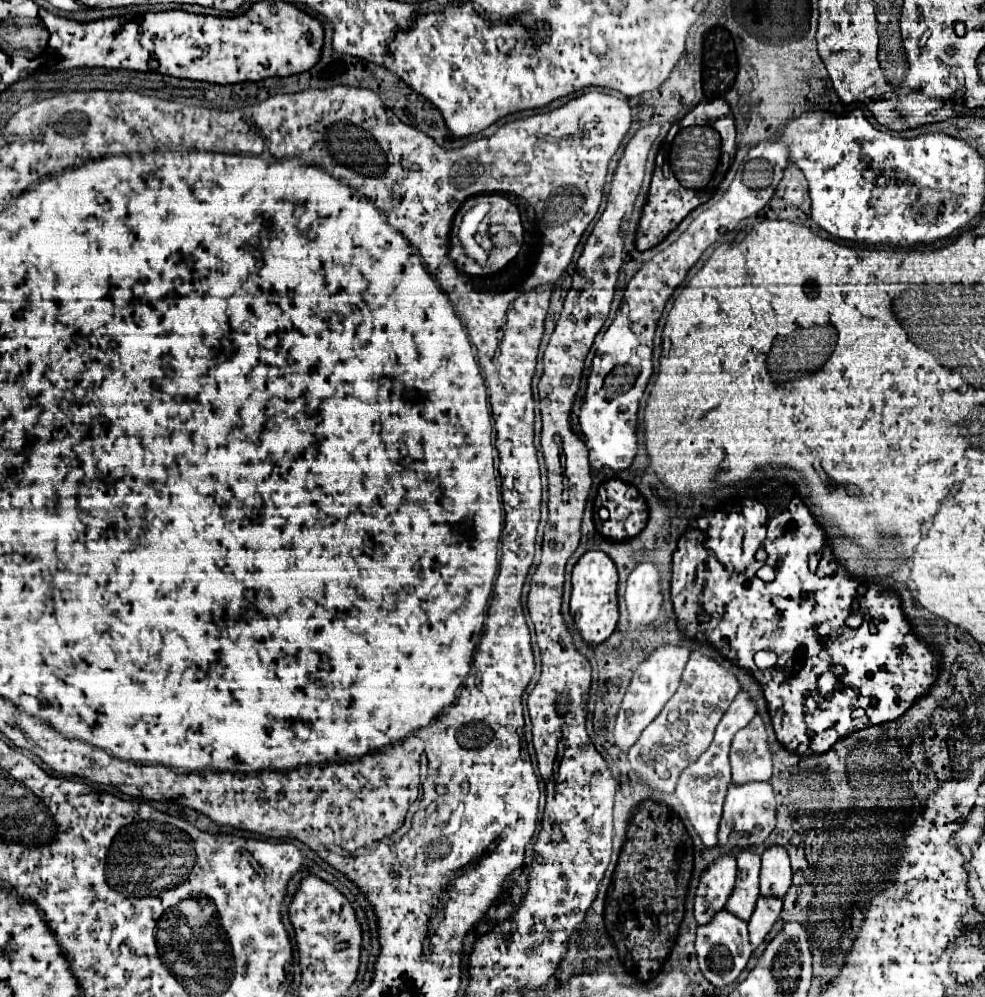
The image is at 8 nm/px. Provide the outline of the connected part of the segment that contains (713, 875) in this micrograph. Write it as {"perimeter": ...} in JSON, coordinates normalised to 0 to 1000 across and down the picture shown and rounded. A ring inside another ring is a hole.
{"perimeter":[[[736,856],[726,862],[712,878],[706,896],[706,922],[710,928],[718,928],[726,916],[730,916],[746,890],[746,858]]]}

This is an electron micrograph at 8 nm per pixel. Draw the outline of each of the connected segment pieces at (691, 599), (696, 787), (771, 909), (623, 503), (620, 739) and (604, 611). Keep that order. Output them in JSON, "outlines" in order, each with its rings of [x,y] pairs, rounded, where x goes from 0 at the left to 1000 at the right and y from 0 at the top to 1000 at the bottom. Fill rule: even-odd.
{"outlines":[[[[777,482],[766,492],[760,490],[754,494],[754,498],[760,498],[760,503],[754,503],[752,515],[716,515],[708,519],[687,543],[681,599],[689,631],[697,639],[724,645],[732,657],[754,671],[760,671],[758,665],[766,665],[764,657],[773,651],[789,655],[791,661],[787,669],[777,673],[766,671],[764,677],[777,693],[789,741],[805,755],[838,755],[850,741],[862,735],[915,719],[915,715],[941,697],[951,683],[955,657],[949,655],[943,645],[931,641],[915,611],[913,595],[905,589],[882,585],[882,611],[874,609],[874,583],[866,581],[860,571],[850,565],[840,551],[838,531],[797,482]],[[827,553],[836,553],[836,561],[829,573],[823,575],[819,561]],[[781,563],[787,571],[787,581],[773,583],[769,573],[781,567]],[[870,611],[876,615],[878,623],[872,631],[862,631],[858,621]],[[868,711],[878,711],[878,717],[864,719]]],[[[752,691],[746,699],[746,703],[740,707],[738,715],[734,717],[732,725],[726,731],[726,741],[720,747],[720,751],[706,763],[702,765],[689,779],[687,783],[687,791],[685,797],[689,799],[689,803],[693,805],[699,823],[704,825],[706,834],[712,838],[712,844],[718,850],[726,850],[728,848],[728,831],[730,831],[730,823],[732,823],[732,809],[734,809],[734,801],[738,795],[738,789],[742,785],[742,769],[740,769],[740,747],[744,743],[744,735],[748,735],[748,731],[752,731],[752,727],[758,727],[769,715],[769,707],[764,697],[760,697],[756,691]]],[[[771,900],[766,914],[760,922],[760,940],[762,940],[762,948],[771,950],[779,936],[783,934],[785,926],[789,924],[793,916],[793,902],[789,900]]],[[[618,480],[608,488],[604,507],[618,513],[616,523],[608,527],[608,535],[620,543],[635,543],[655,529],[659,515],[655,501],[647,488],[630,480]]],[[[671,647],[657,661],[649,665],[635,693],[624,725],[624,745],[630,749],[630,753],[639,753],[639,749],[643,747],[643,743],[647,743],[651,733],[663,723],[663,719],[667,719],[667,715],[671,715],[675,703],[683,699],[691,683],[691,675],[697,659],[699,659],[699,651],[693,647]]],[[[596,553],[582,569],[582,595],[580,595],[580,617],[596,645],[612,645],[626,629],[628,607],[626,607],[626,571],[618,557],[612,553]]]]}

